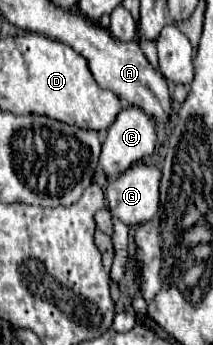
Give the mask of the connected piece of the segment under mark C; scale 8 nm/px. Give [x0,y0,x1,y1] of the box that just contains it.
[99,107,155,177]

